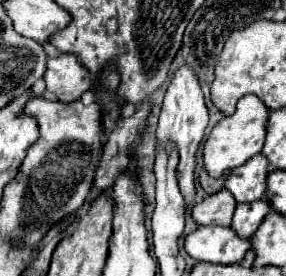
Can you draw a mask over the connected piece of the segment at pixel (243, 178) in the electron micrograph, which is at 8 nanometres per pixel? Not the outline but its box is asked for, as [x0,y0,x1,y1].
[224,155,268,203]

